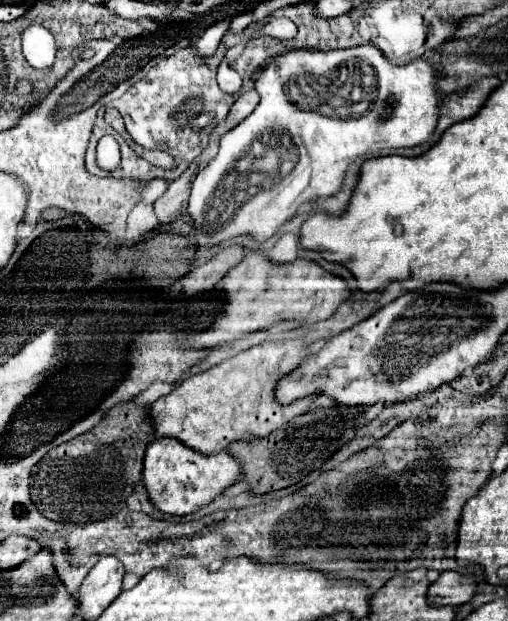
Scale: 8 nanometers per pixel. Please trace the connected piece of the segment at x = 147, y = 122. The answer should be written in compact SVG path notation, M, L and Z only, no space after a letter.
M253 23L249 25L245 31L241 33L231 33L227 31L219 43L219 49L213 55L201 55L197 53L193 47L185 47L177 53L173 53L171 57L163 59L161 63L157 63L157 67L153 67L141 81L137 81L135 85L129 87L129 91L117 99L111 101L108 105L102 106L95 121L95 129L91 135L87 151L85 154L85 167L89 173L96 176L97 161L97 143L103 135L113 135L121 147L121 163L119 169L115 171L103 171L99 167L99 175L97 177L117 177L117 179L157 179L161 173L161 167L153 167L149 161L141 159L129 145L125 145L125 139L105 123L104 114L109 107L119 109L119 113L125 119L127 131L129 135L145 149L161 149L167 151L175 165L169 171L163 171L163 179L167 179L165 175L169 175L169 179L179 177L189 165L191 161L201 155L203 147L207 147L209 143L209 133L215 129L217 123L221 123L227 113L229 107L235 103L237 95L227 95L219 89L217 81L215 81L215 73L219 63L225 59L225 51L231 49L233 45L237 45L239 41L243 41L247 35L251 35L257 27L261 27L263 23Z

